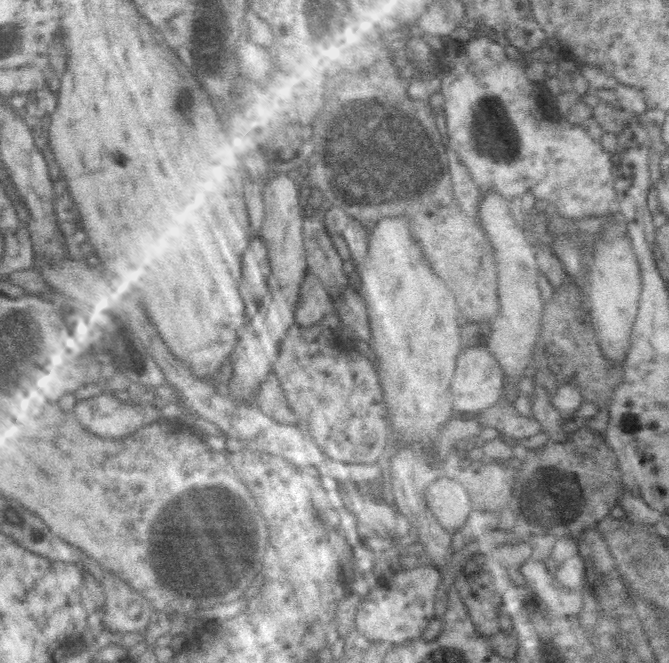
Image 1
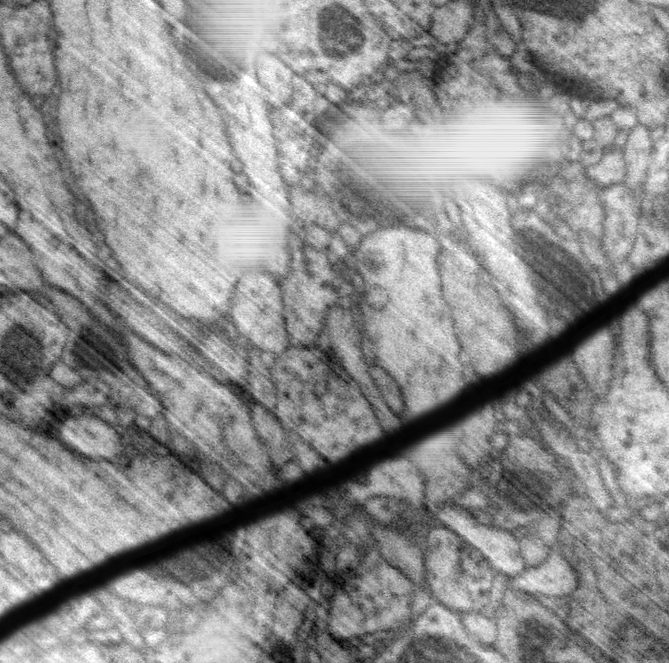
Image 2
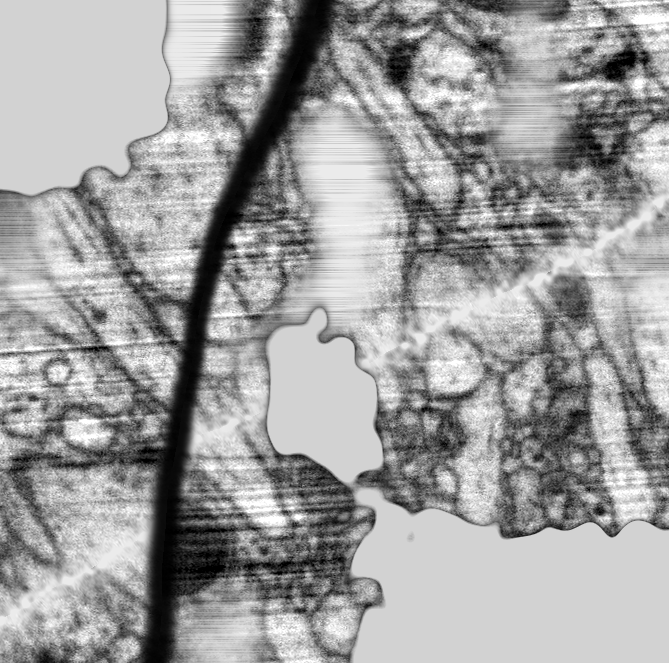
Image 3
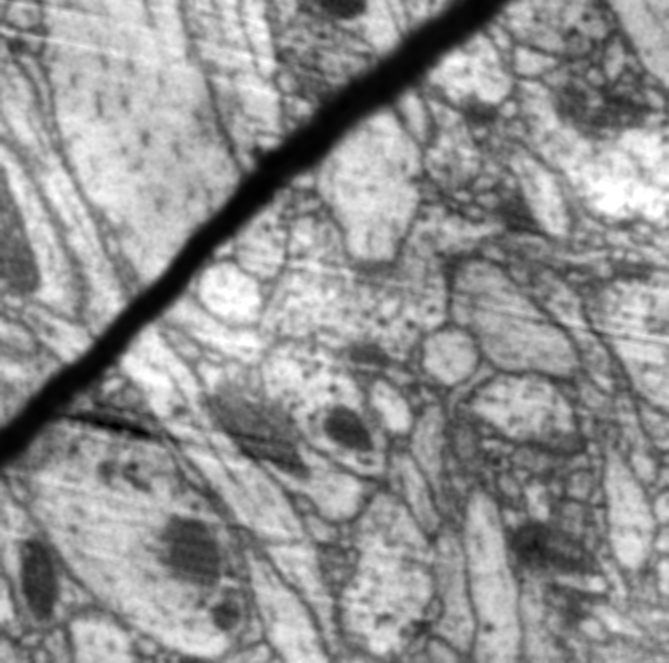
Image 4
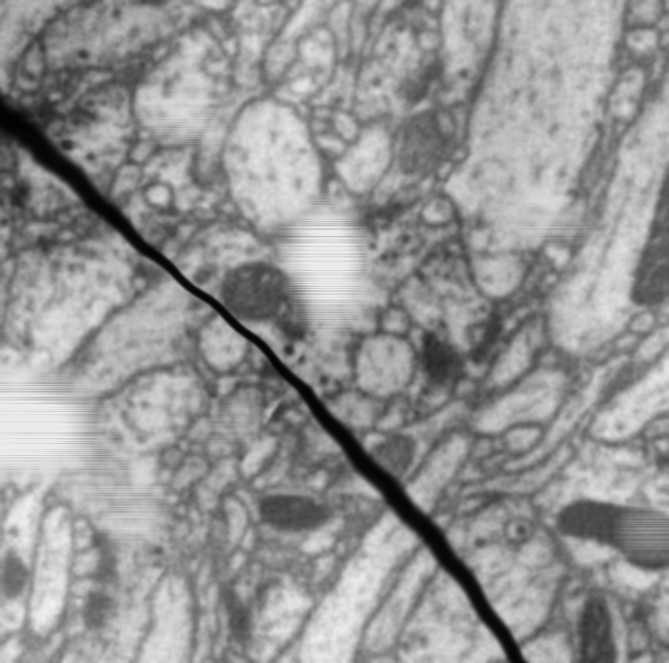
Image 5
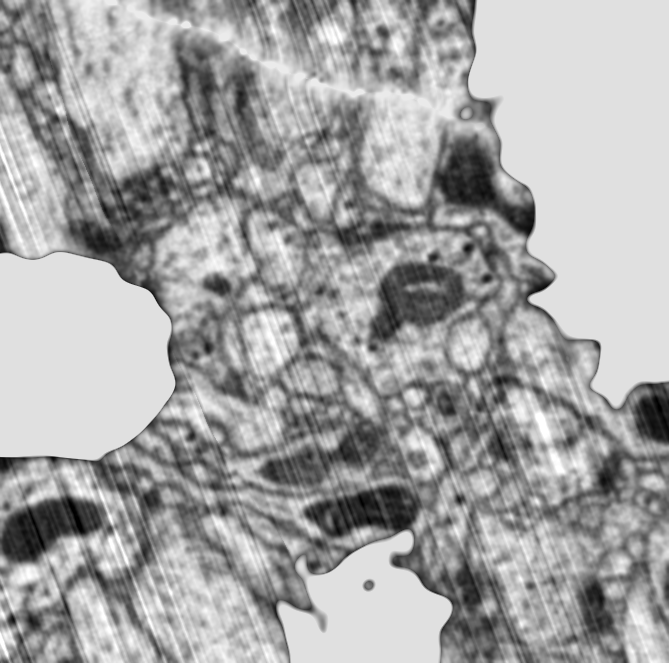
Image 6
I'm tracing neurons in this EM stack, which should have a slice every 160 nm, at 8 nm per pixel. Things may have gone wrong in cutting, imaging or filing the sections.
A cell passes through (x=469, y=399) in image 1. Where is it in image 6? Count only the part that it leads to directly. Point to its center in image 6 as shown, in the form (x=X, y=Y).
(x=469, y=344)

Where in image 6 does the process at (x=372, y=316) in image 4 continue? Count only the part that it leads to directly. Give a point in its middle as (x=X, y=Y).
(x=385, y=304)

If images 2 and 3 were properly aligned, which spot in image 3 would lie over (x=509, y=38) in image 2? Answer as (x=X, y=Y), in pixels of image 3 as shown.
(x=477, y=29)

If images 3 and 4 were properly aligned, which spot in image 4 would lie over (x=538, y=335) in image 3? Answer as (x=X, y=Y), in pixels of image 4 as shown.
(x=536, y=334)

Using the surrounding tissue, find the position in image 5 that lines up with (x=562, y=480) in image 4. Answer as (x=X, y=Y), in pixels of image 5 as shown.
(x=124, y=460)

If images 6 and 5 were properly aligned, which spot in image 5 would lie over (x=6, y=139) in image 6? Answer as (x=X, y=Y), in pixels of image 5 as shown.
(x=661, y=142)

